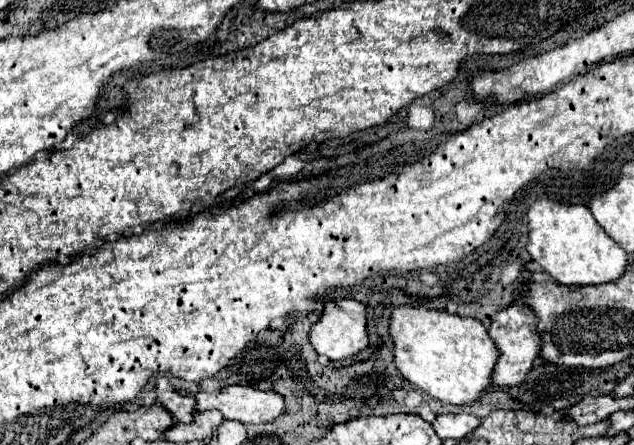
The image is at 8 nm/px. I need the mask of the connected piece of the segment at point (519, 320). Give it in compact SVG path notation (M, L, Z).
M518 300L494 316L488 332L500 350L500 360L498 360L496 372L492 376L494 384L500 388L504 388L504 386L512 388L512 386L520 384L524 380L524 376L530 372L532 362L540 356L540 334L536 332L536 314L532 314L532 310L522 300Z

